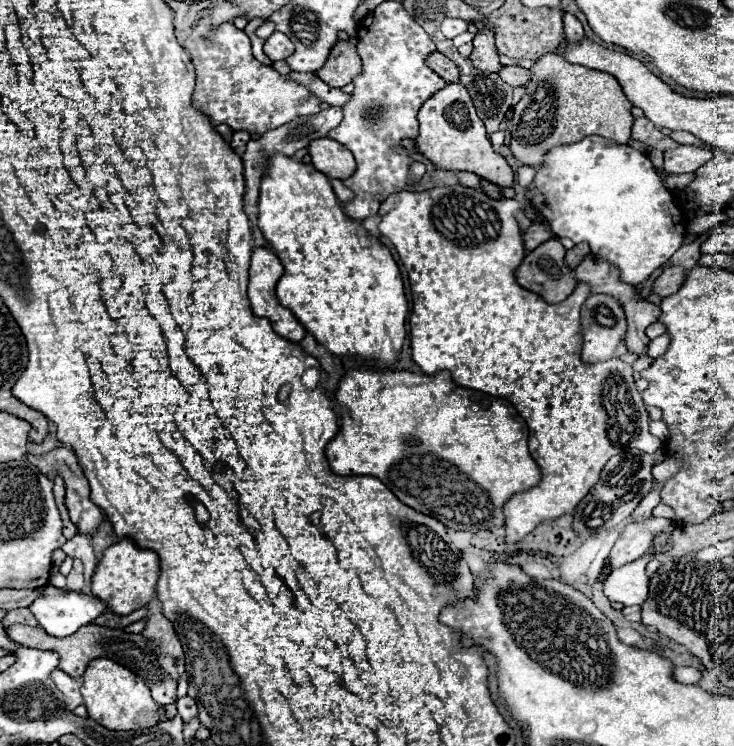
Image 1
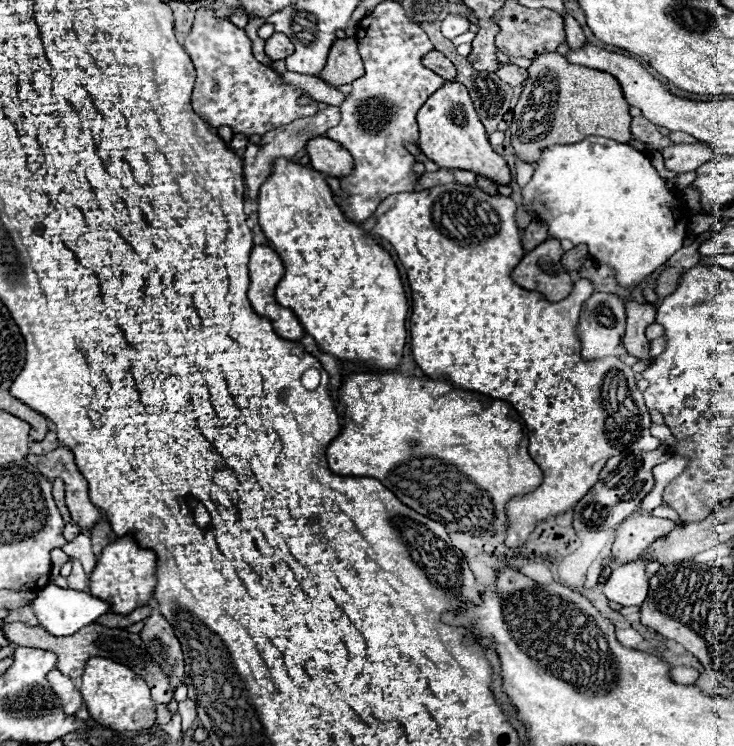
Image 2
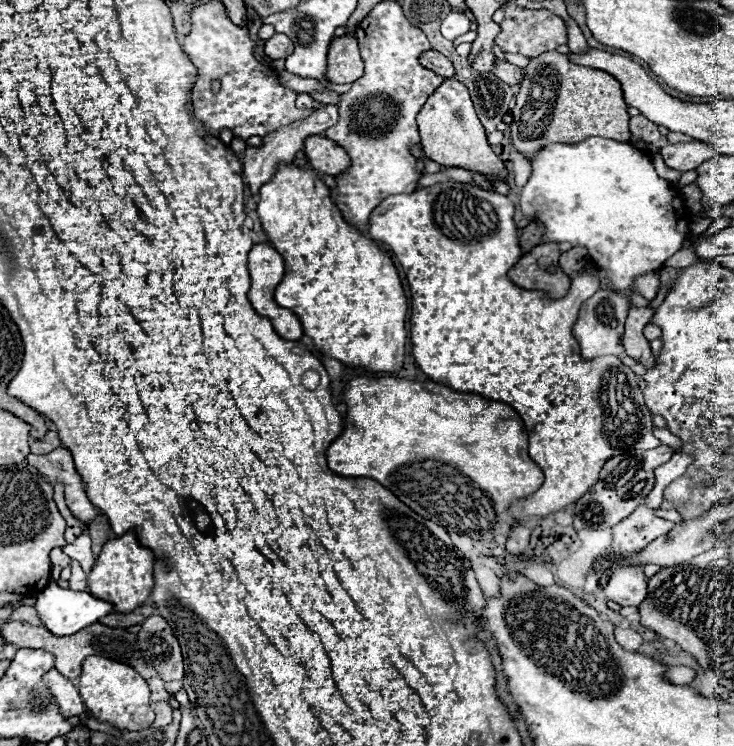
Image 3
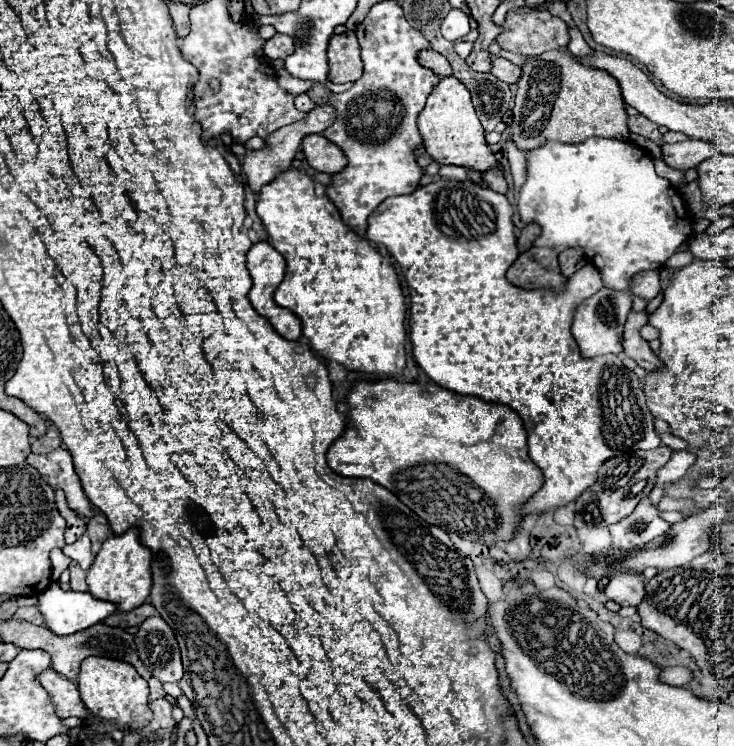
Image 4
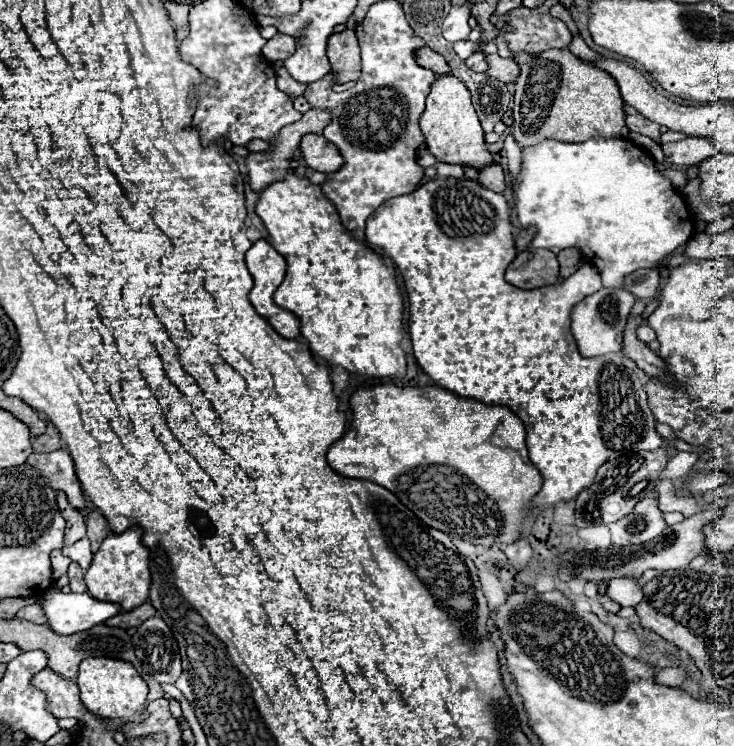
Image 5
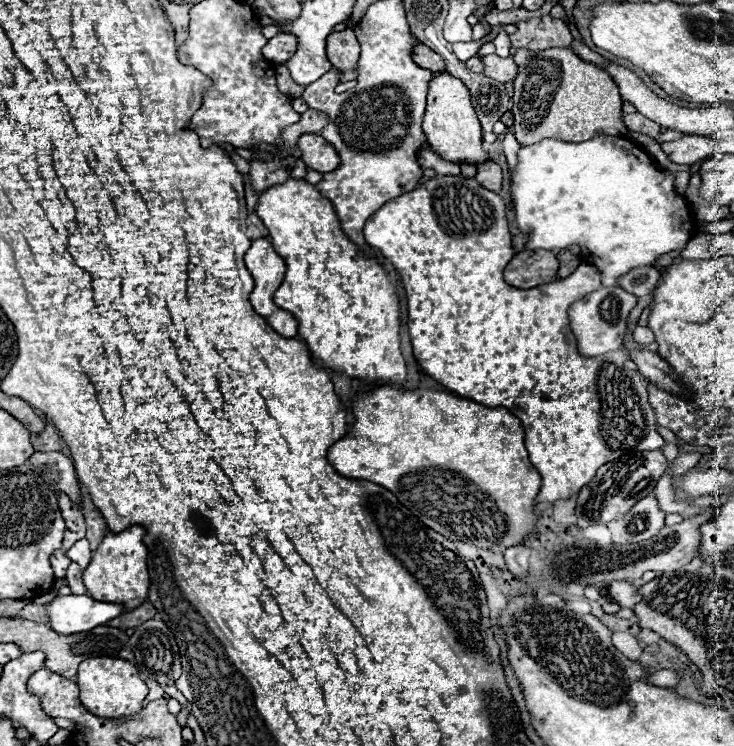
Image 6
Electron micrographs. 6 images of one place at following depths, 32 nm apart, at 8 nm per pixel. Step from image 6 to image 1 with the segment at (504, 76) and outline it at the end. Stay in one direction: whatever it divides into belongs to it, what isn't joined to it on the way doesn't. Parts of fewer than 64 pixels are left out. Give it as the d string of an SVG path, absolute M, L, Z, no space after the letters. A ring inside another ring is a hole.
M504 66L498 76L510 86L526 86L530 82L530 70L522 66Z

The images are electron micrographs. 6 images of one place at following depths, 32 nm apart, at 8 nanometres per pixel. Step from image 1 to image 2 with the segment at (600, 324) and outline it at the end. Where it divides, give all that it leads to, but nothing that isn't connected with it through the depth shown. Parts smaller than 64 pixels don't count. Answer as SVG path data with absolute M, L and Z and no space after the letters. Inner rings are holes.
M604 292L592 294L582 306L580 322L578 322L578 334L582 340L582 358L584 360L600 360L606 356L626 354L624 344L622 344L624 330L626 330L624 302L614 294L604 294Z

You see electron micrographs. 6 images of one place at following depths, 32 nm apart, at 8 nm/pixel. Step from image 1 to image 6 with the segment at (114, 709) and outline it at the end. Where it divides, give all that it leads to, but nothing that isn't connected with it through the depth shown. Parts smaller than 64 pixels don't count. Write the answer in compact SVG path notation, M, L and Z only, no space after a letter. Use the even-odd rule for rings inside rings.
M88 658L80 662L76 682L80 686L82 704L88 712L102 718L134 718L144 708L144 698L148 694L148 686L140 680L138 670L130 662L118 658Z

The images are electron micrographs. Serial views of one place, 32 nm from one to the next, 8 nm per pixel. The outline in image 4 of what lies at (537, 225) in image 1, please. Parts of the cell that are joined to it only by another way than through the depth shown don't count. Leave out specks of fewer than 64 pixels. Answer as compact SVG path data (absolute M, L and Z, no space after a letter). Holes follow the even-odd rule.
M528 224L526 228L520 230L518 234L518 250L520 252L526 252L534 246L534 240L540 236L540 228L536 224Z

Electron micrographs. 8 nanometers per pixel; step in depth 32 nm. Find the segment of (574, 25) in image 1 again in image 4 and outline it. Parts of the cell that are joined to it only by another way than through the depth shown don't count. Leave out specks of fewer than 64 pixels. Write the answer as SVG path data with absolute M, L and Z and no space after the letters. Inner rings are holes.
M570 28L570 42L568 42L568 50L574 56L588 56L592 54L592 48L586 44L586 40L582 38L578 28Z

